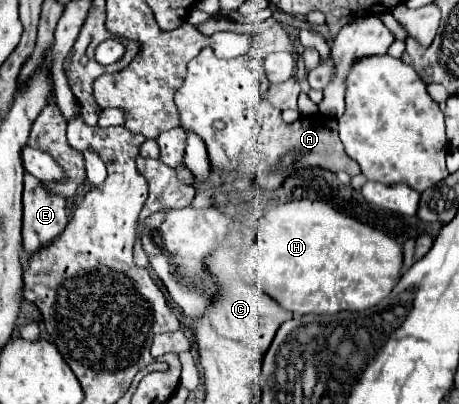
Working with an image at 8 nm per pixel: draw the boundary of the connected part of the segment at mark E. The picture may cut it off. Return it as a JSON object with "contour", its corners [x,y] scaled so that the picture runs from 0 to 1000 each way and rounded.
{"contour":[[[57,428],[48,502],[48,611],[57,631],[70,631],[139,572],[148,552],[144,493],[105,473],[78,438]]]}

